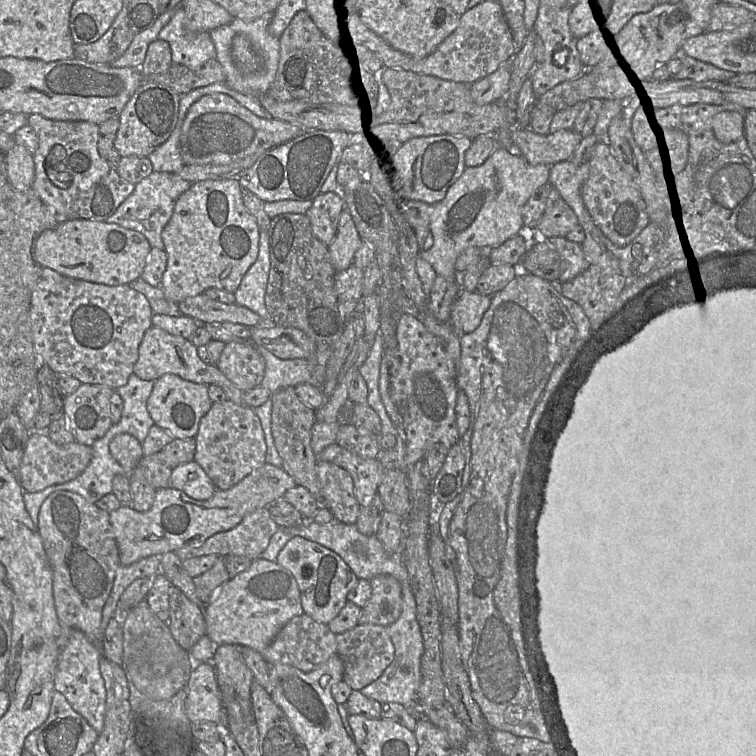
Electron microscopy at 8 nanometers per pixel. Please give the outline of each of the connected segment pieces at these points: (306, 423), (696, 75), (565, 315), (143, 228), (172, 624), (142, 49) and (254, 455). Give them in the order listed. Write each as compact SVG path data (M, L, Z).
M287 387L272 394L271 400L271 429L275 446L283 460L282 468L294 479L297 485L304 486L317 500L322 500L316 472L318 459L311 447L311 430L316 422L316 409L305 405L299 399L295 387Z
M681 52L678 56L680 57L682 62L681 70L679 71L679 73L675 76L675 78L667 77L658 80L659 82L679 81L684 79L690 79L697 82L727 82L731 77L735 75L731 71L723 70L712 64L692 58L686 53Z
M521 272L501 291L494 294L488 310L478 328L470 333L460 333L460 358L457 365L457 385L467 396L470 410L470 424L466 433L460 437L459 444L465 456L462 485L458 495L441 507L435 519L435 525L445 544L446 554L451 561L458 587L458 632L460 651L464 669L468 675L471 695L477 703L483 717L492 729L509 732L515 736L528 737L550 742L543 723L534 684L530 677L524 656L524 647L520 627L518 573L516 567L516 507L520 492L528 448L535 432L535 424L541 417L541 411L564 372L574 359L578 349L591 334L590 322L582 307L559 292L557 283L549 282L532 274Z
M153 171L148 177L135 184L133 192L105 222L137 231L145 236L151 248L164 250L161 232L171 218L177 199L191 185L192 183L177 174Z
M172 585L169 597L168 627L176 642L189 651L206 635L203 607L192 602L181 590Z
M175 9L160 14L155 23L148 29L136 33L125 53L112 62L115 67L139 68L143 64L148 46L158 39L160 30L170 21Z
M230 400L212 403L209 411L200 419L195 444L194 460L203 468L219 490L233 487L252 471L266 463L267 447L258 416L254 409L244 404L235 404Z

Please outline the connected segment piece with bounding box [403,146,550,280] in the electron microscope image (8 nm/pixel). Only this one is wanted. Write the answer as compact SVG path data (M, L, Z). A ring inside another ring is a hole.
M497 146L482 165L465 167L459 179L449 187L442 201L434 204L419 200L403 201L403 214L415 231L420 256L433 267L437 276L454 280L456 259L465 249L477 247L489 252L516 234L527 236L527 230L523 228L522 208L533 193L549 182L549 175L550 166L531 165L519 154L512 154Z

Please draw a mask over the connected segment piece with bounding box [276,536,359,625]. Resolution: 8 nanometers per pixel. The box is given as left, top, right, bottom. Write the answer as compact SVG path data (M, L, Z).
M294 536L286 543L276 562L288 569L296 579L304 613L326 625L338 615L347 602L348 592L359 581L336 552L301 536Z

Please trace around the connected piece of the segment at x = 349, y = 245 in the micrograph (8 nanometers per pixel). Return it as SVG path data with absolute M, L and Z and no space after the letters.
M344 208L339 217L336 236L328 246L332 264L337 272L354 264L354 255L362 242L351 214Z

